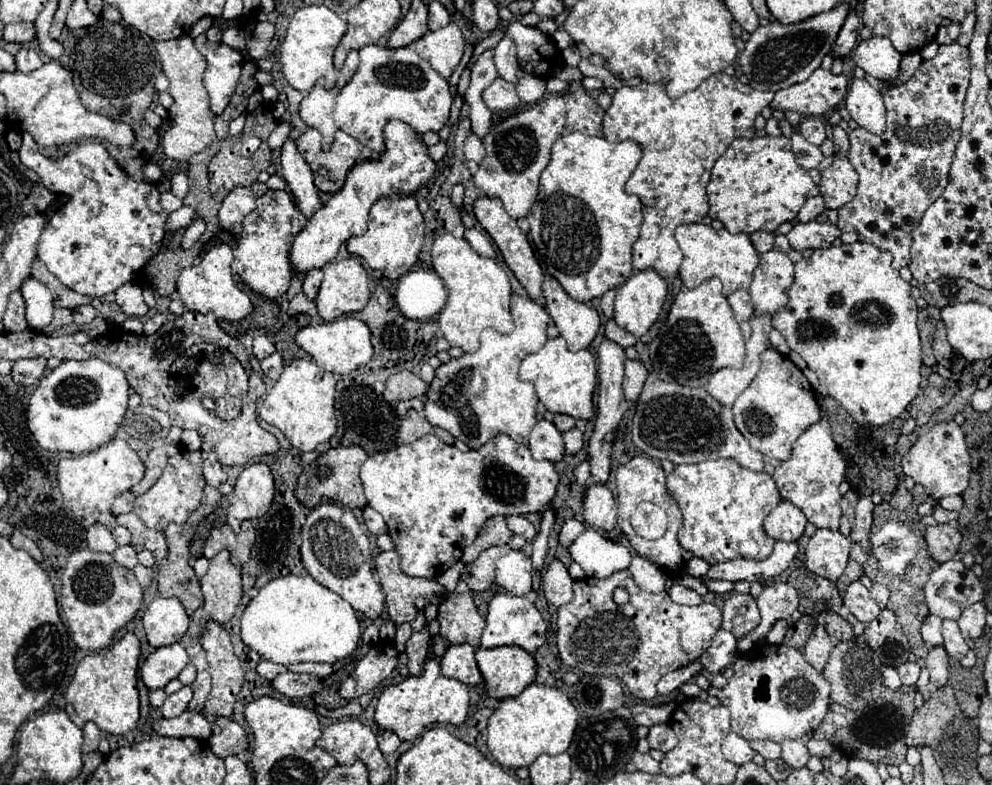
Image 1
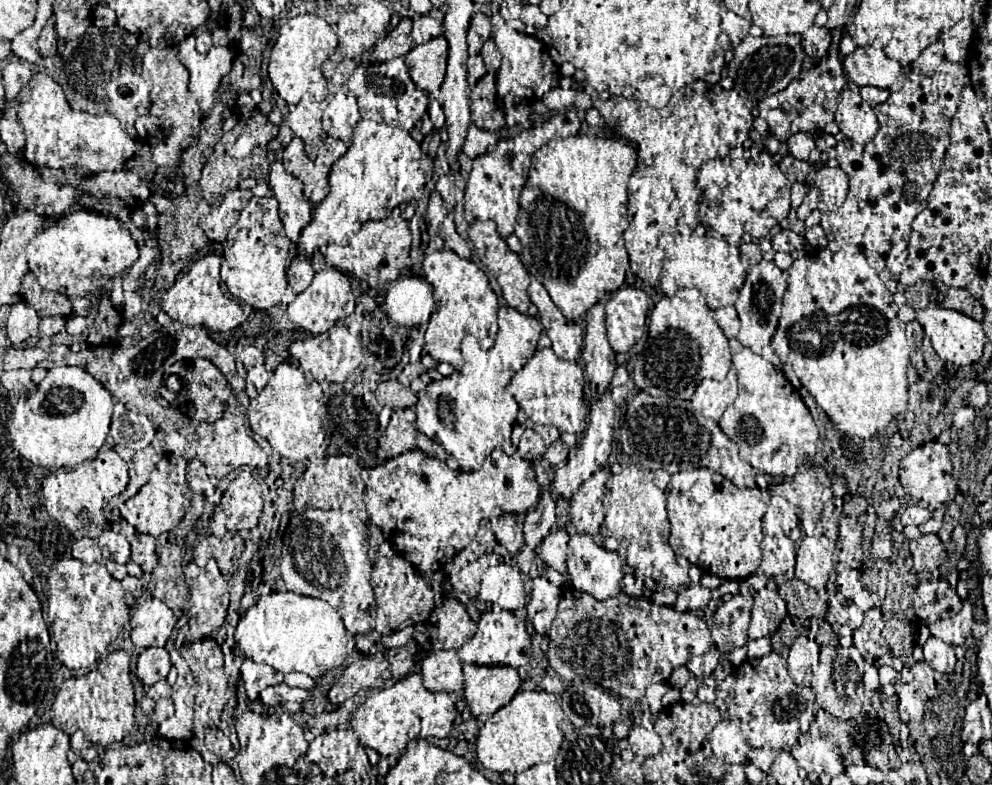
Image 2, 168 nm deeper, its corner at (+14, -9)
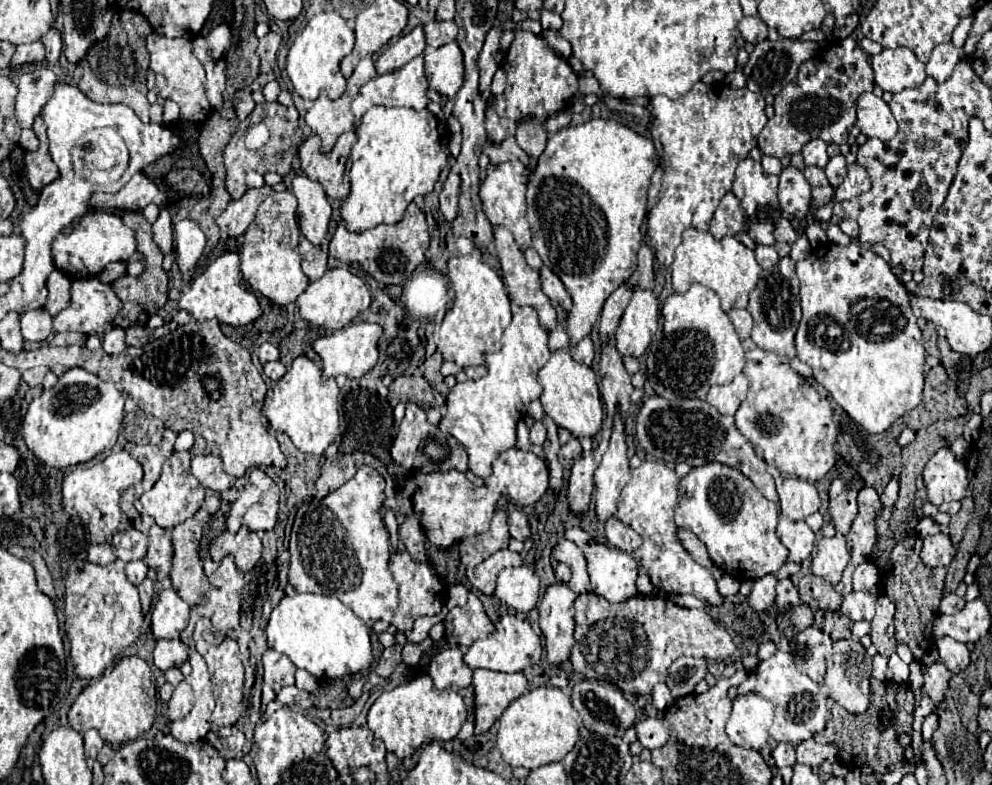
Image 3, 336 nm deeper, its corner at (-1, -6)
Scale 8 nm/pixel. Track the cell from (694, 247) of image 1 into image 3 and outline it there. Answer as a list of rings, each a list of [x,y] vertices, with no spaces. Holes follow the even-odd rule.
[[[685,229],[681,245],[675,249],[675,261],[671,265],[671,271],[675,293],[685,293],[693,283],[701,283],[721,297],[723,311],[731,311],[733,307],[747,307],[747,295],[751,289],[755,289],[761,267],[755,261],[753,249],[745,247],[735,237],[727,235],[715,239],[709,231]]]

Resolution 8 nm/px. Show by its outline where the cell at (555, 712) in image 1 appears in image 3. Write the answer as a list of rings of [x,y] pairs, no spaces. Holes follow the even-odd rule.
[[[539,687],[539,689],[533,689],[525,695],[521,695],[503,711],[503,715],[499,719],[497,747],[503,755],[503,761],[509,763],[511,767],[537,769],[537,767],[553,763],[553,761],[563,761],[563,757],[575,747],[577,739],[579,739],[579,715],[577,715],[575,707],[571,705],[571,697],[557,687]]]

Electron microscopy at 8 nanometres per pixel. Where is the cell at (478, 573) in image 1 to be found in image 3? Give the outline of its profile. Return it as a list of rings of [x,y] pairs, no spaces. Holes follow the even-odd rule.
[[[497,551],[491,557],[487,557],[483,563],[479,563],[475,569],[469,569],[467,579],[481,593],[493,595],[495,585],[497,585],[497,575],[501,569],[503,569],[503,553]]]

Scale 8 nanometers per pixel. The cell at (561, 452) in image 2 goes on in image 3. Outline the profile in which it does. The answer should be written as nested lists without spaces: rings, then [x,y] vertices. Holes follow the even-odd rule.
[[[571,437],[565,445],[561,445],[561,449],[559,449],[559,457],[563,457],[563,459],[577,459],[581,455],[581,445],[579,445],[579,441],[575,439],[575,437]]]

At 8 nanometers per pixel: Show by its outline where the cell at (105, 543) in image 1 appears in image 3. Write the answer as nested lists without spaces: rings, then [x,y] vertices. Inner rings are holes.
[[[109,543],[90,544],[87,549],[87,559],[97,565],[109,565],[115,561],[115,555],[113,555]]]

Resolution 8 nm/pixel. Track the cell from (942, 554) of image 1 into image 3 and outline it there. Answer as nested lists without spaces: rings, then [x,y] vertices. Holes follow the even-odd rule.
[[[937,533],[937,535],[927,535],[923,539],[923,551],[921,551],[921,561],[927,567],[947,567],[955,557],[955,547],[947,533]]]

